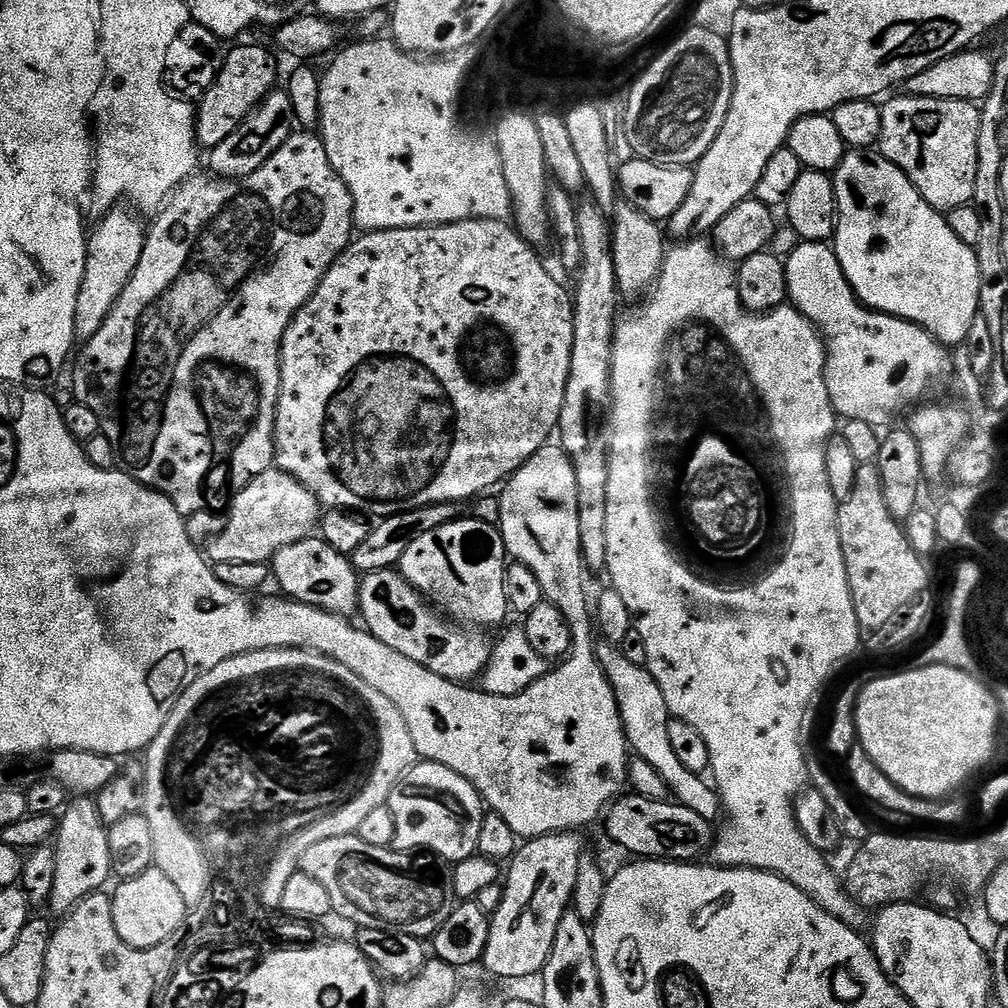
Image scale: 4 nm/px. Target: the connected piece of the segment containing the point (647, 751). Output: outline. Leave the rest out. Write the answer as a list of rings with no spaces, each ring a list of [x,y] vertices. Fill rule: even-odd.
[[[607,642],[597,643],[596,660],[602,666],[614,690],[624,736],[628,739],[628,747],[634,753],[635,759],[647,762],[662,777],[662,782],[666,782],[671,799],[675,803],[686,806],[686,810],[694,810],[694,814],[702,814],[702,818],[713,822],[719,821],[719,816],[722,816],[719,792],[701,773],[686,770],[686,766],[678,762],[674,749],[670,747],[670,713],[666,706],[666,698],[662,698],[662,690],[658,690],[658,682],[654,682],[647,667],[632,664],[630,658],[626,658],[617,645]]]

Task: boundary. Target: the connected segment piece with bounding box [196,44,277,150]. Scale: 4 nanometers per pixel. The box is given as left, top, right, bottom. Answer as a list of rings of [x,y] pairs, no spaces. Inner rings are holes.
[[[244,44],[229,51],[215,82],[198,100],[196,130],[201,149],[210,150],[218,146],[218,142],[226,142],[226,138],[238,130],[240,123],[256,111],[276,87],[276,60],[262,45]]]

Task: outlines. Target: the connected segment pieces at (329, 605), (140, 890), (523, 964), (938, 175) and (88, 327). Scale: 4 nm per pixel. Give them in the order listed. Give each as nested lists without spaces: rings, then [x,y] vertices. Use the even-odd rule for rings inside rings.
[[[309,538],[294,542],[290,546],[282,546],[282,550],[278,550],[278,554],[274,554],[271,558],[270,572],[274,580],[280,583],[279,591],[285,597],[321,608],[335,616],[352,618],[357,615],[360,607],[361,577],[356,567],[352,565],[351,559],[345,553],[334,550],[334,546],[327,544],[322,538]]]
[[[149,867],[136,877],[125,879],[121,888],[112,896],[112,917],[118,930],[118,938],[135,948],[153,948],[168,938],[189,917],[186,902],[183,901],[178,886],[162,874],[162,870]]]
[[[554,832],[550,836],[529,839],[517,847],[516,855],[506,868],[506,879],[502,884],[504,897],[498,910],[490,916],[490,938],[486,942],[482,961],[482,968],[490,975],[501,976],[504,980],[524,980],[535,972],[536,975],[543,973],[544,964],[554,946],[554,934],[558,934],[558,922],[562,922],[562,914],[569,911],[578,882],[582,855],[576,838],[566,832]]]
[[[901,94],[882,108],[882,130],[878,151],[910,178],[912,185],[931,208],[945,214],[952,208],[971,204],[974,198],[974,178],[978,178],[978,126],[980,108],[970,100],[926,100]]]
[[[121,202],[103,213],[99,217],[100,225],[91,229],[86,274],[82,278],[82,290],[78,290],[78,310],[74,314],[76,334],[81,341],[89,340],[98,332],[98,326],[102,326],[110,310],[114,310],[122,290],[126,290],[134,270],[138,270],[146,235],[146,220],[144,224],[143,219],[145,217],[135,207]]]

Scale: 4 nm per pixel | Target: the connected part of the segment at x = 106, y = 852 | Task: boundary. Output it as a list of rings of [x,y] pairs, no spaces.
[[[76,798],[63,809],[58,820],[58,827],[54,837],[54,847],[56,849],[56,861],[54,862],[54,890],[50,901],[50,908],[57,912],[57,917],[67,916],[70,909],[78,906],[82,898],[90,894],[101,891],[105,887],[104,883],[108,879],[113,879],[112,862],[110,854],[110,838],[108,837],[109,825],[102,822],[98,814],[98,806],[95,799]]]

